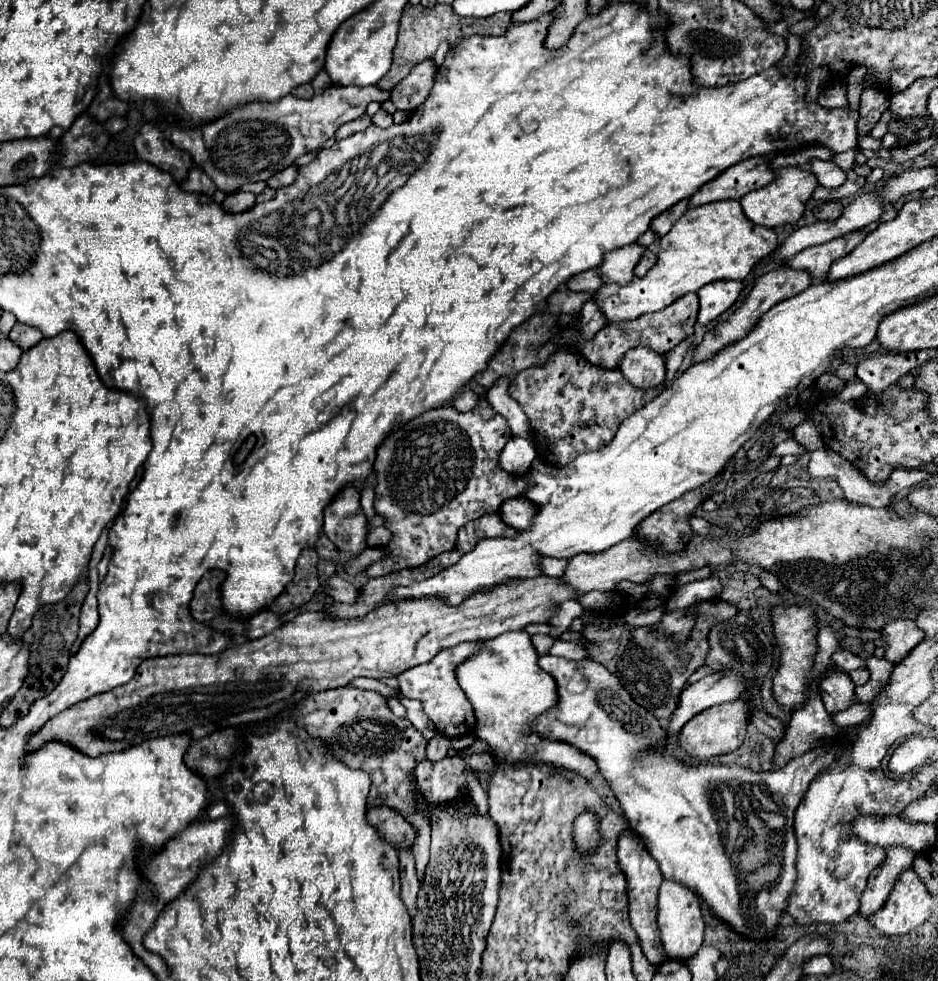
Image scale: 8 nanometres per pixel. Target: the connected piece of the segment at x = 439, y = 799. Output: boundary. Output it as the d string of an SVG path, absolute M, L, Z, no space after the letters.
M446 756L440 762L420 762L414 776L420 784L420 792L428 796L432 804L444 804L466 796L464 768L468 766L460 756Z

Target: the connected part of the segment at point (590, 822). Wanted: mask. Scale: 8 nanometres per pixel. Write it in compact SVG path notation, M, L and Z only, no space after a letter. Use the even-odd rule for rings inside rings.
M584 812L582 816L578 816L578 820L574 822L574 836L576 836L576 844L578 848L588 854L592 854L592 848L600 842L598 836L598 820L596 816L592 816L592 812Z

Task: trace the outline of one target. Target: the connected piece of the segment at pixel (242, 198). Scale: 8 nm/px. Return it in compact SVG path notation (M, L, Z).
M234 192L226 196L226 200L222 202L226 212L244 212L246 208L252 208L254 204L256 204L256 194L252 192Z

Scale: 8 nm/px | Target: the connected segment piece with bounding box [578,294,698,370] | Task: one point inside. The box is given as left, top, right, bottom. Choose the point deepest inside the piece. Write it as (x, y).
(661, 331)

